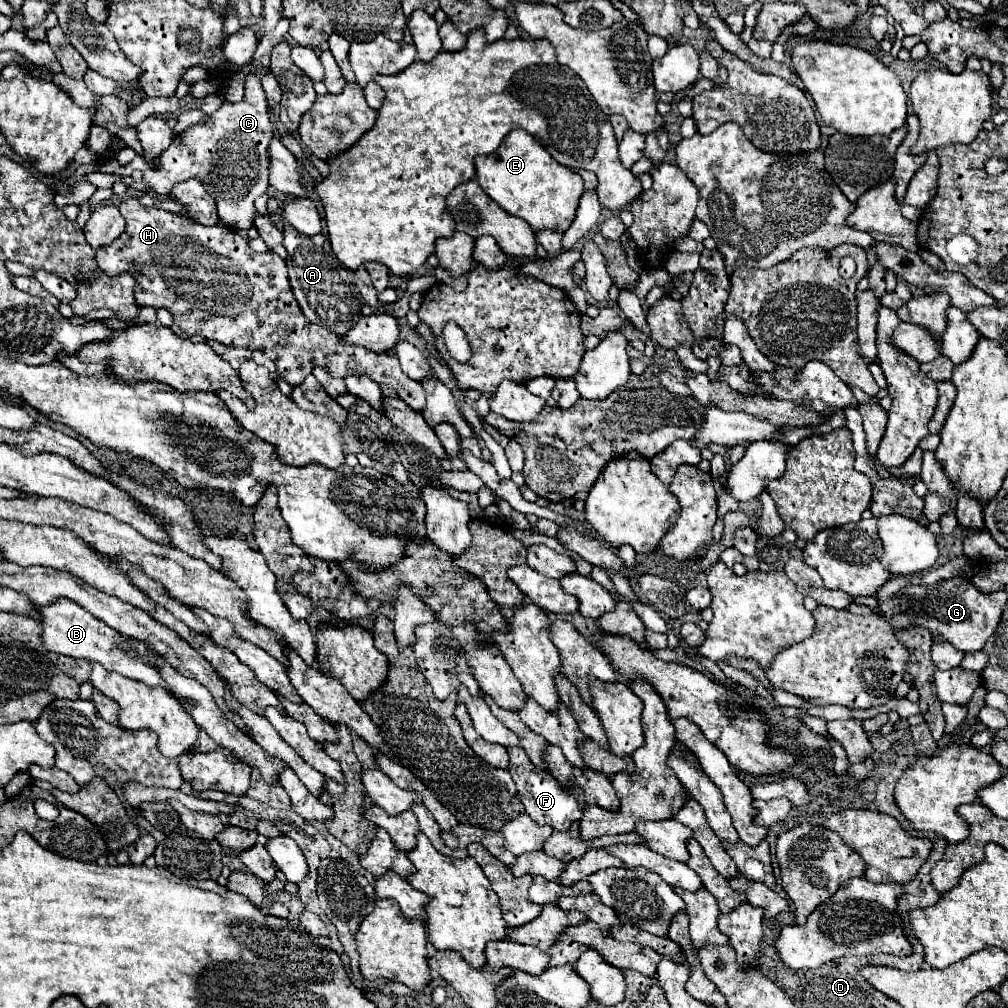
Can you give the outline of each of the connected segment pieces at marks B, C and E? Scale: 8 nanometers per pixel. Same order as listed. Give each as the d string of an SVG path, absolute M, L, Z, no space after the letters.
M57 599L49 607L39 607L39 611L43 615L43 621L41 621L43 643L49 651L69 655L69 657L75 657L75 659L85 659L85 661L91 661L91 663L101 663L107 671L117 671L123 677L141 681L141 683L151 685L151 687L159 685L165 691L169 691L169 687L165 687L165 679L161 679L157 667L153 667L151 663L145 663L143 659L129 657L127 655L127 647L129 647L127 639L119 631L101 623L101 619L93 617L89 611L85 611L77 603L73 603L69 599Z
M267 69L249 75L245 97L239 103L225 101L207 121L201 121L173 137L173 143L161 153L157 173L143 175L143 181L159 195L167 195L175 183L199 179L215 199L219 221L225 227L247 231L255 221L255 199L269 187L269 143L275 127L269 119L269 107L261 77Z
M513 131L501 147L485 157L475 159L477 183L505 211L525 219L533 231L553 229L567 231L575 219L583 195L583 179L575 171L559 165L529 133Z

